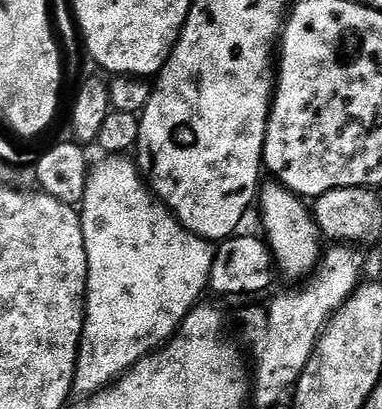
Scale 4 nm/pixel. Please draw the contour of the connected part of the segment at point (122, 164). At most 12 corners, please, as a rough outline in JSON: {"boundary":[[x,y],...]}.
{"boundary":[[126,160],[80,205],[77,375],[121,377],[182,323],[215,245]]}

